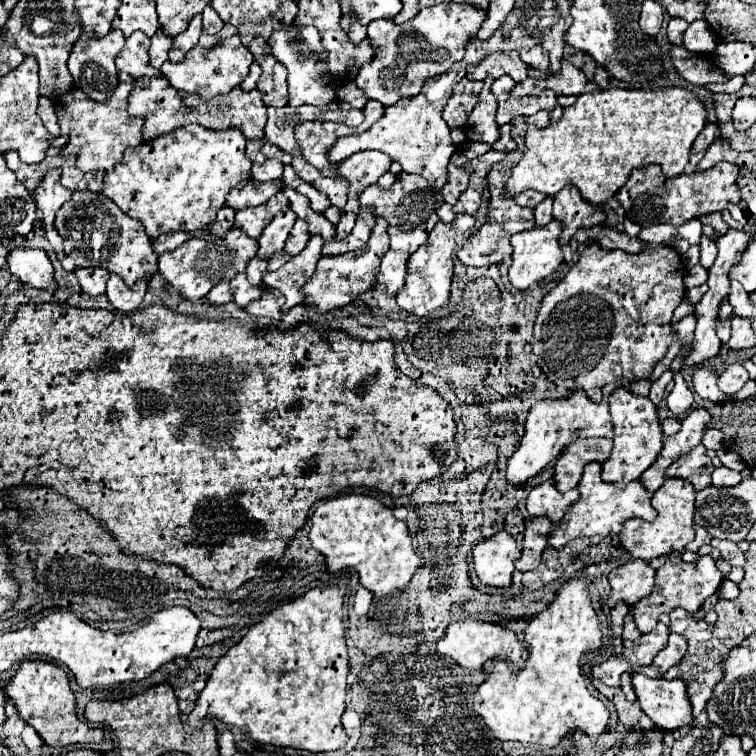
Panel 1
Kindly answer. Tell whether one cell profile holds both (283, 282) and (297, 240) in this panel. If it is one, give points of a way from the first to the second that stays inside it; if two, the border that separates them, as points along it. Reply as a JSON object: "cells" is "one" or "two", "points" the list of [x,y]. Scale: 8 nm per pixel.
{"cells":"two","points":[[292,256],[295,256],[299,254],[302,250],[304,250],[311,235]]}

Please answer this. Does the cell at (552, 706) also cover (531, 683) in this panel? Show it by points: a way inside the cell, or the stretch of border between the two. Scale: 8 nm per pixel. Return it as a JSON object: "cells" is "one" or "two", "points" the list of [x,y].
{"cells":"one","points":[[544,694]]}

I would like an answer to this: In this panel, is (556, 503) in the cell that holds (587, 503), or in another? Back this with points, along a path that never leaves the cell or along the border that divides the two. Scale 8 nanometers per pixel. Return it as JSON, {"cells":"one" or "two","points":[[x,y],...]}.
{"cells":"two","points":[[553,525],[558,525],[562,521],[564,514],[567,512],[567,509],[574,502],[577,502],[577,497],[579,497],[579,490],[577,487]]}

